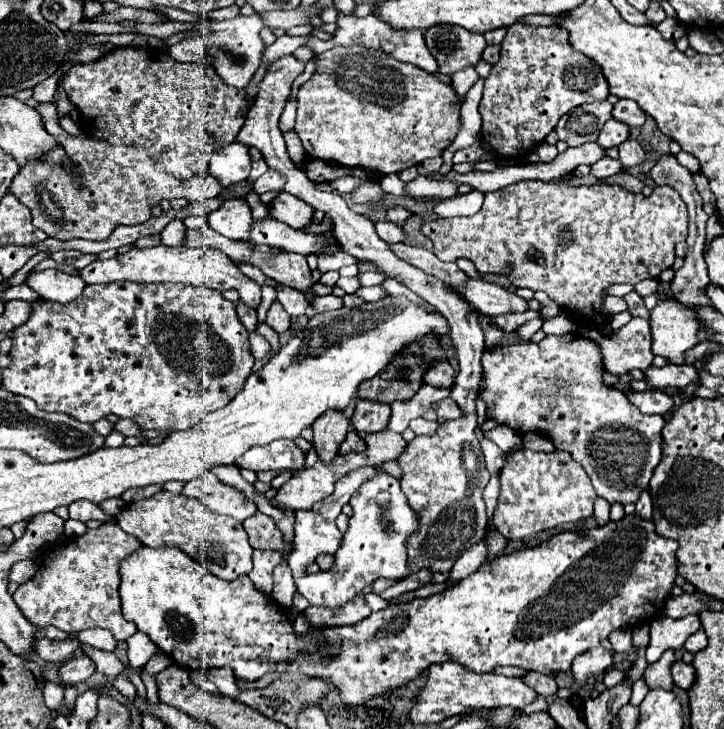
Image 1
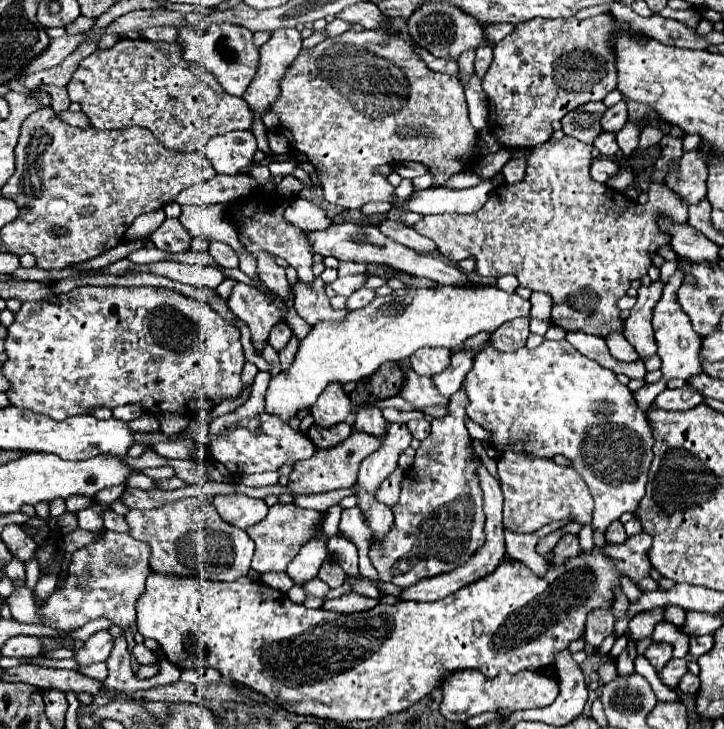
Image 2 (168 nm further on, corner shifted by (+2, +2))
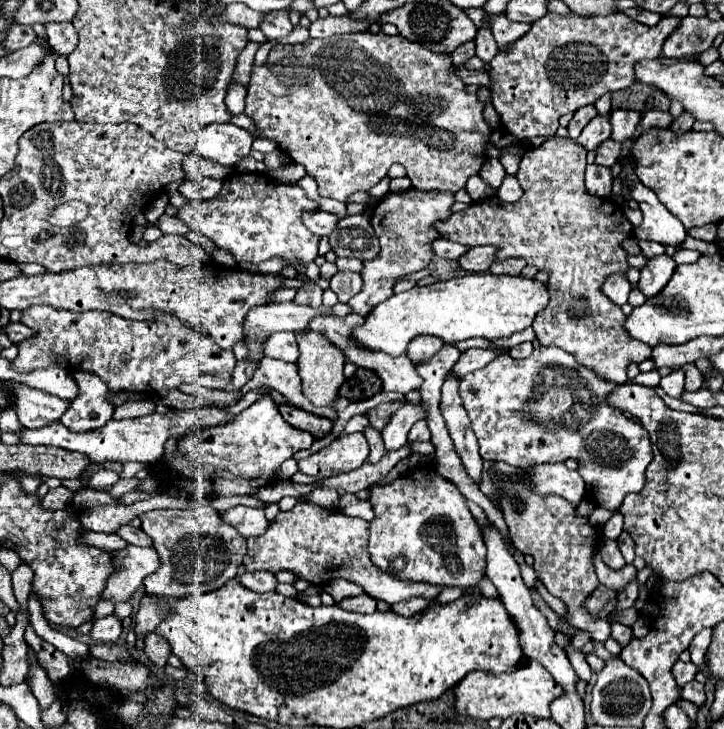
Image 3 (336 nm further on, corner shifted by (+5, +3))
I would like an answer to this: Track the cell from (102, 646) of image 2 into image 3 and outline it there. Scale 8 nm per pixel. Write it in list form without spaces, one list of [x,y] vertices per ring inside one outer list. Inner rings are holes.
[[[107,615],[93,621],[91,639],[97,643],[115,643],[121,635],[121,619],[117,615]]]

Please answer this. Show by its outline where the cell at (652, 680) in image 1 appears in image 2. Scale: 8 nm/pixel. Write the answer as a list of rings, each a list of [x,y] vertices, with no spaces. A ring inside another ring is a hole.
[[[672,658],[672,660],[664,666],[664,670],[660,670],[660,674],[658,674],[658,678],[660,678],[668,688],[672,688],[672,690],[678,686],[680,678],[688,672],[686,666],[678,666],[678,664],[680,664],[680,660]]]

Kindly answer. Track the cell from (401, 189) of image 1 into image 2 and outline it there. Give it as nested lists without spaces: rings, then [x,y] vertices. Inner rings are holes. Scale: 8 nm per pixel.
[[[402,180],[400,186],[398,186],[396,192],[394,192],[394,194],[396,194],[395,199],[397,200],[397,204],[393,204],[393,206],[400,208],[404,198],[408,198],[412,192],[414,192],[414,184],[412,184],[412,180]]]

